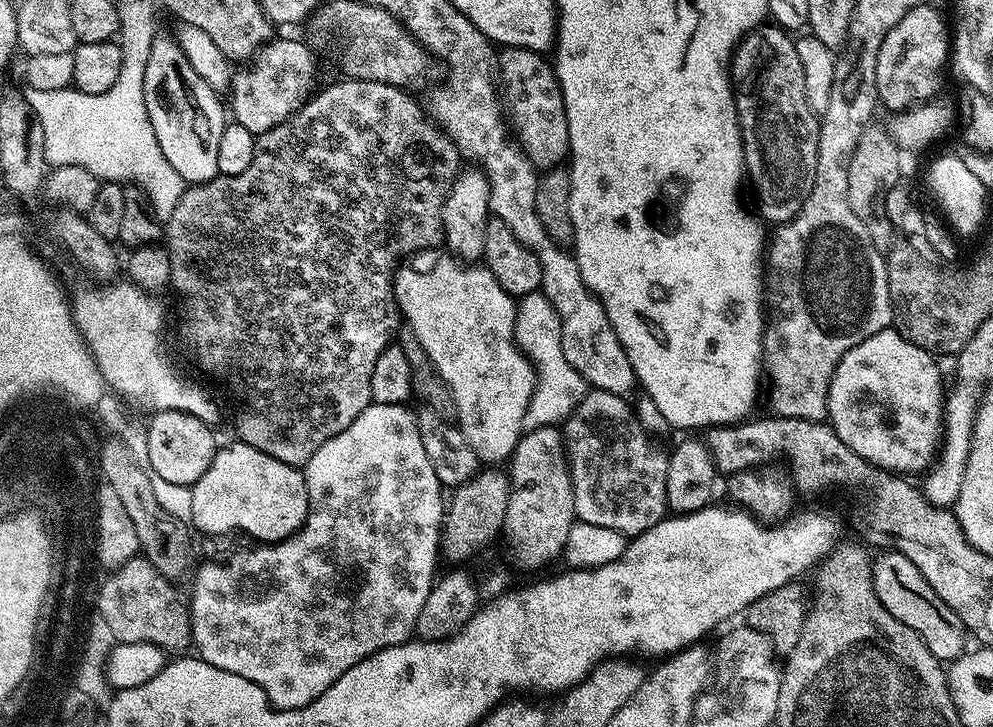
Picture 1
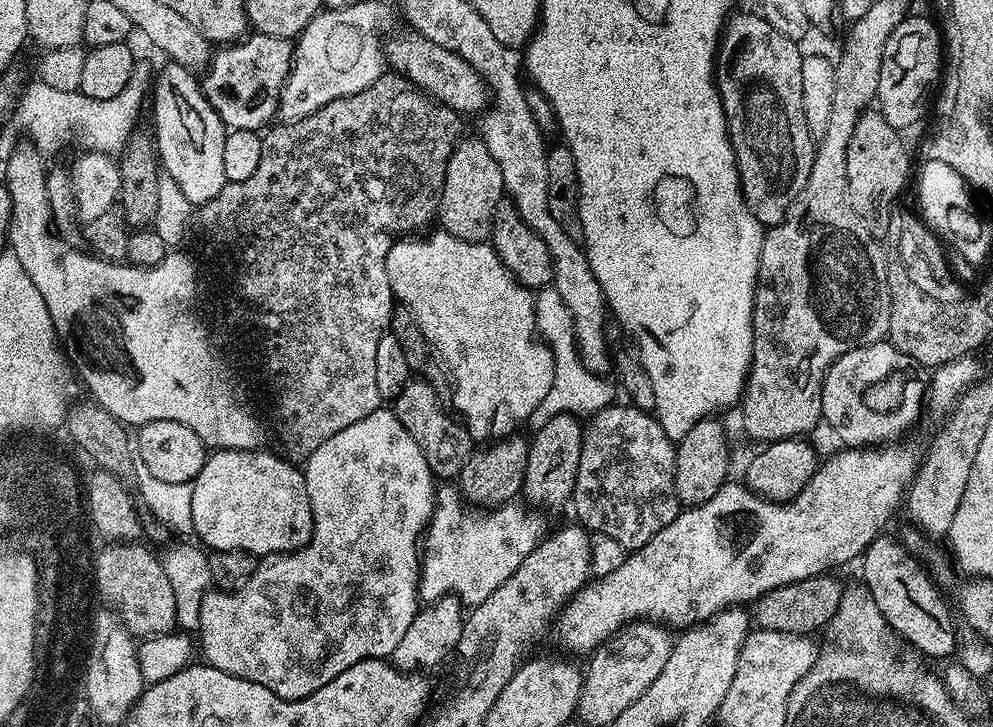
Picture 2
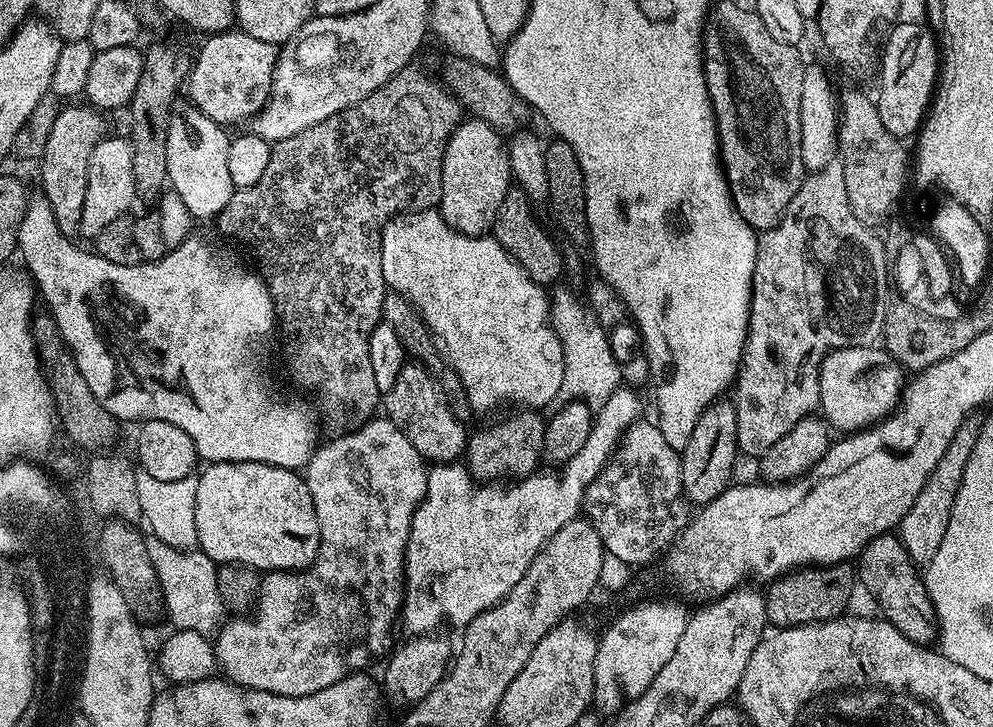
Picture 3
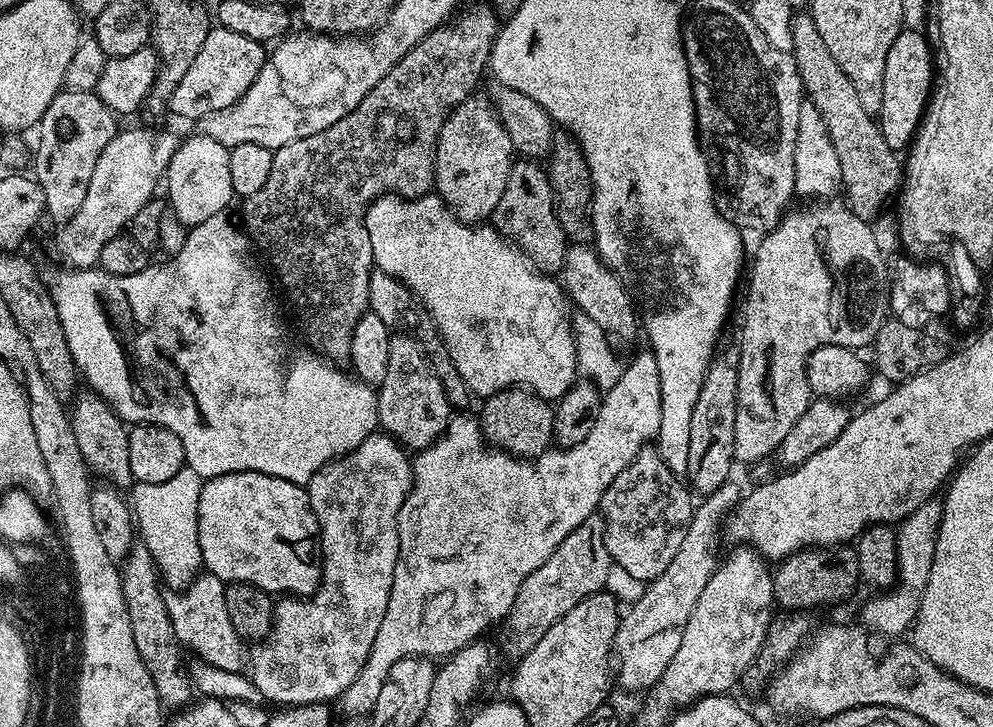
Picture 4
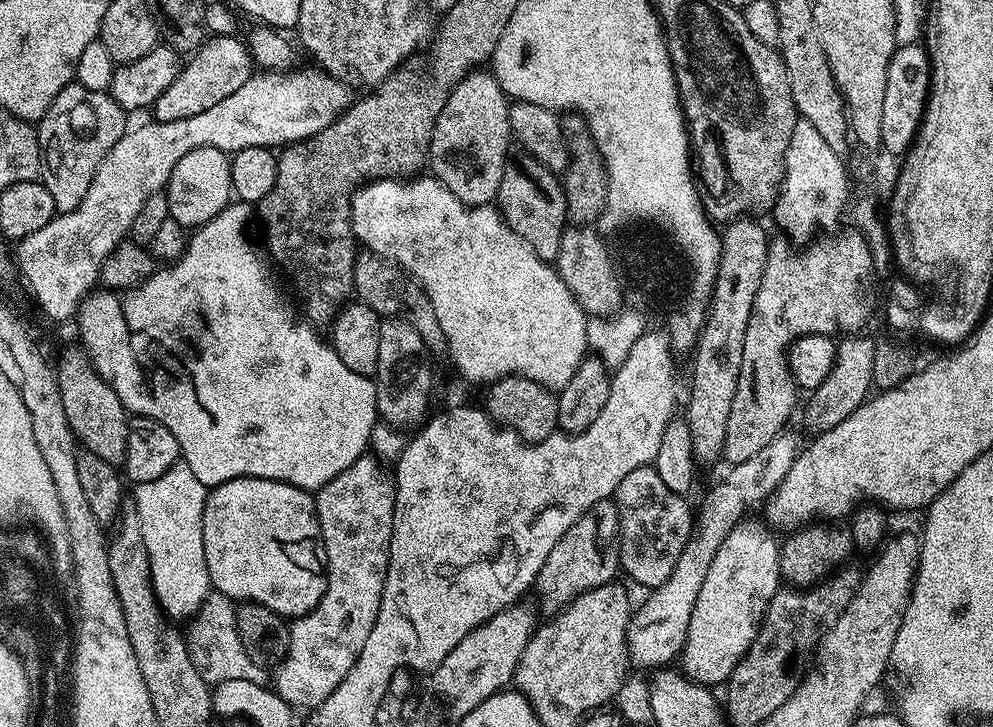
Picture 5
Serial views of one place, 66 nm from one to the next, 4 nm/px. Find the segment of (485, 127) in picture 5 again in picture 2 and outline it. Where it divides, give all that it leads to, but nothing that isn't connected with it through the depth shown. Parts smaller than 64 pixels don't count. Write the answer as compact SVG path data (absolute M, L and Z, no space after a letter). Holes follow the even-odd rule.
M479 138L461 139L446 166L446 178L440 195L439 227L454 238L487 241L492 234L494 210L505 196L502 170L498 170L498 162L494 162L494 154L486 150L484 141Z

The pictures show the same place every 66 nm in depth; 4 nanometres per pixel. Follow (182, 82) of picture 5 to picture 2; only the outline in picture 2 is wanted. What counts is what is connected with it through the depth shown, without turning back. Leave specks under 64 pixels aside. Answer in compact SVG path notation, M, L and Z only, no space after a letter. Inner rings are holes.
M261 32L249 35L235 44L217 47L213 51L202 76L202 87L204 97L224 123L225 129L241 128L255 132L263 129L271 116L277 115L280 92L292 69L293 51L292 40L274 38Z

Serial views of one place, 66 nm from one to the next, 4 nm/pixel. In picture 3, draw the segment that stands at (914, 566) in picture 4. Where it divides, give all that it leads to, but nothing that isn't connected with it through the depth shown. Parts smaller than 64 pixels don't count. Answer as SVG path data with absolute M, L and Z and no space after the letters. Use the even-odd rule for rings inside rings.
M965 422L954 434L950 446L946 446L946 454L942 454L942 462L934 466L934 470L926 478L926 486L922 486L918 498L914 498L914 506L906 510L906 518L898 525L898 535L904 549L918 566L927 566L938 554L938 546L942 546L942 537L946 534L946 526L950 526L950 510L954 510L954 498L958 494L958 486L962 486L962 474L966 474L966 462L970 462L970 454L976 445L977 425Z

